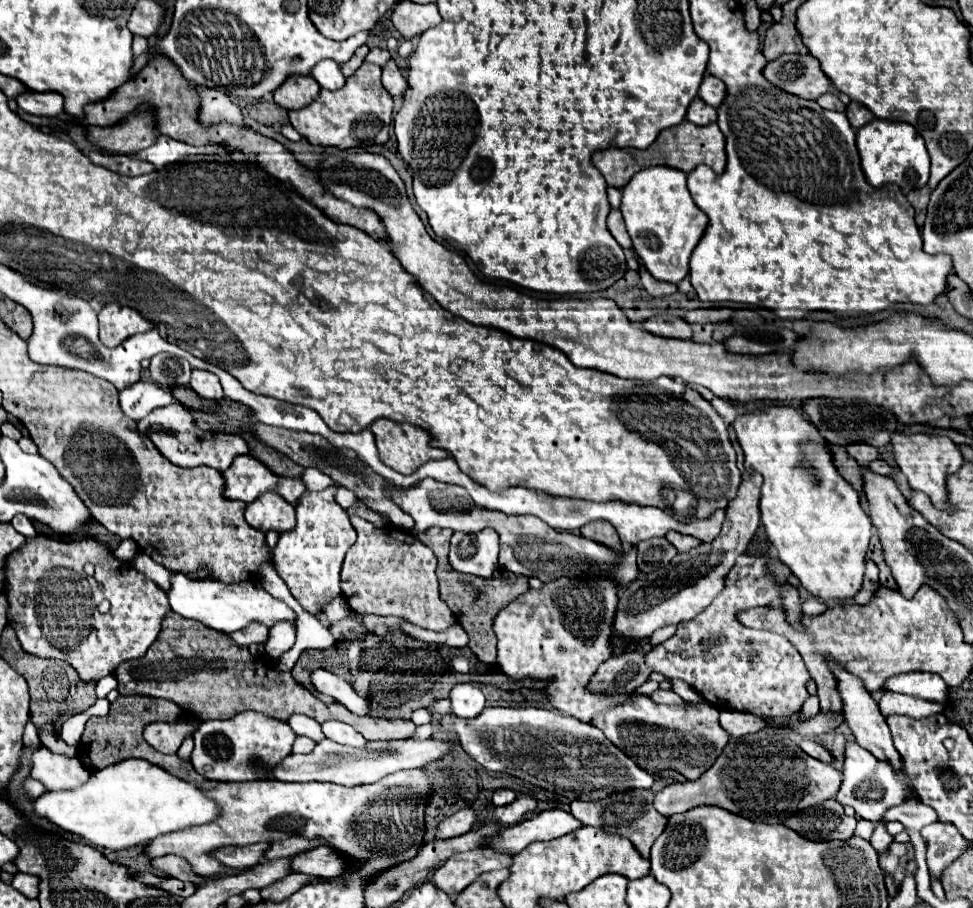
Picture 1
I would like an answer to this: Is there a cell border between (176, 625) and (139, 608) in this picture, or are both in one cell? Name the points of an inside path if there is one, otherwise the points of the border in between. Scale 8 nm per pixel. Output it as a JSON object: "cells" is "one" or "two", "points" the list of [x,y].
{"cells":"two","points":[[125,662],[141,658],[141,656],[145,655],[145,652],[147,652],[151,644],[159,636],[163,618],[171,611]]}

